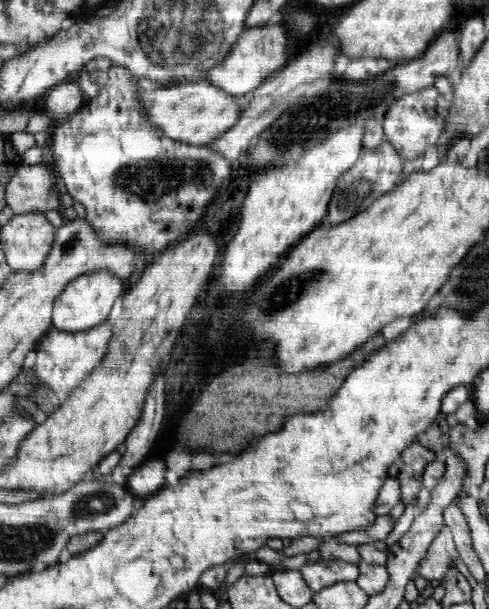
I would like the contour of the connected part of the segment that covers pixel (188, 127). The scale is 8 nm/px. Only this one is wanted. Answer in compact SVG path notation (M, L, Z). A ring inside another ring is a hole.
M204 79L162 86L155 90L142 90L140 103L144 107L146 119L160 128L166 137L194 146L210 144L214 138L232 128L242 112L242 104L234 95Z

